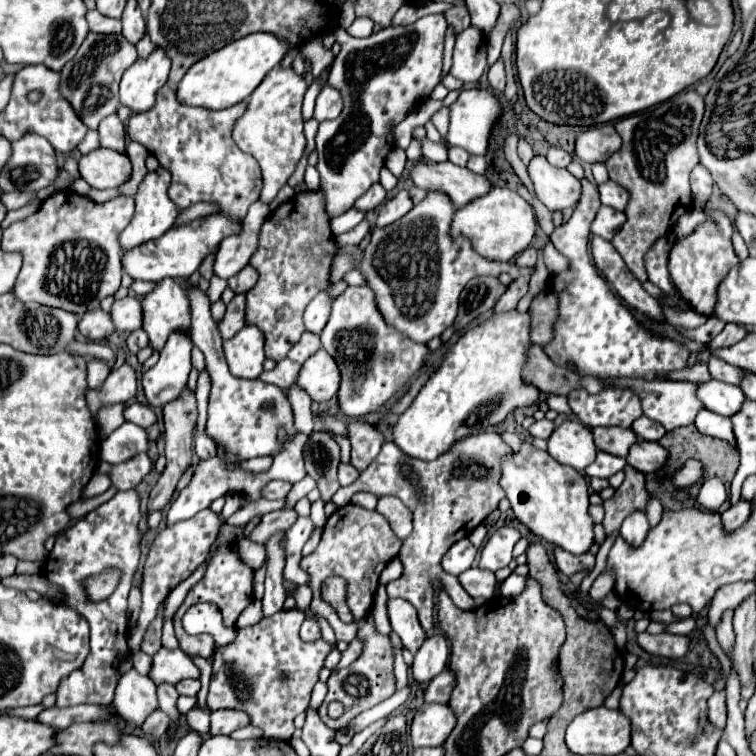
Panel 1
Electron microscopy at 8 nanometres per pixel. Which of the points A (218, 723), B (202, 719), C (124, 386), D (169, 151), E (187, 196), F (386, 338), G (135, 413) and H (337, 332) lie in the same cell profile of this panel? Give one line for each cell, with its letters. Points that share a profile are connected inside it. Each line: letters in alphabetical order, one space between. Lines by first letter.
A
B
C
D E
F H
G

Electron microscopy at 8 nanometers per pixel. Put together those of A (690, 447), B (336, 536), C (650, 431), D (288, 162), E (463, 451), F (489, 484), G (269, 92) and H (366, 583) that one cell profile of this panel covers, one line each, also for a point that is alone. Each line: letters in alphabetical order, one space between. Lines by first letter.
A
B H
C
D G
E F

